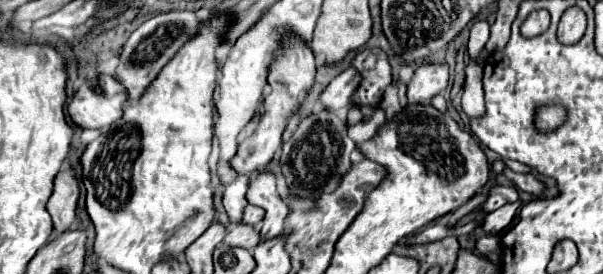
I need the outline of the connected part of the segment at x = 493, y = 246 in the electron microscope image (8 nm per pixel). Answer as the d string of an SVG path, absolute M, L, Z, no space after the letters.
M492 234L480 236L480 238L476 240L476 250L478 250L482 256L498 250L498 246L500 246L500 238L498 238L498 236L492 236Z

